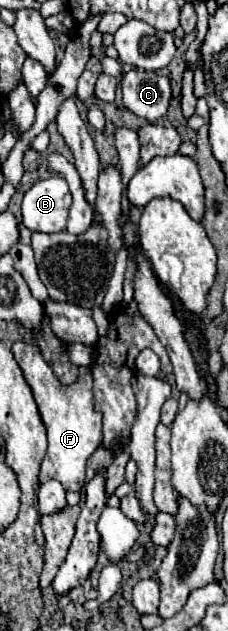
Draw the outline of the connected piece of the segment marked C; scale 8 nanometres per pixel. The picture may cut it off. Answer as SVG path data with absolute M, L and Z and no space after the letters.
M129 70L123 78L123 104L133 114L153 122L165 116L171 100L171 82L157 72Z

